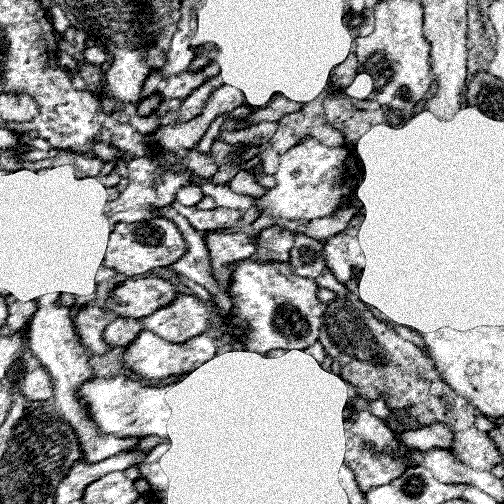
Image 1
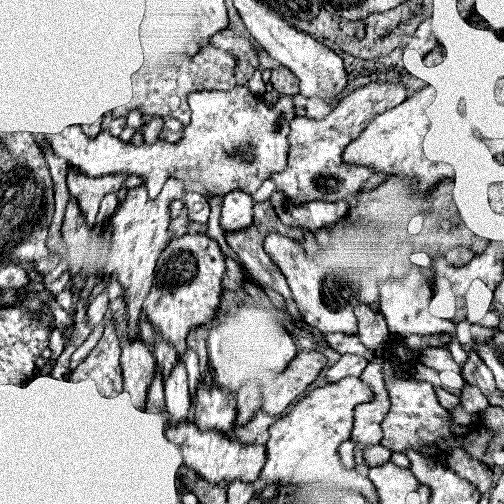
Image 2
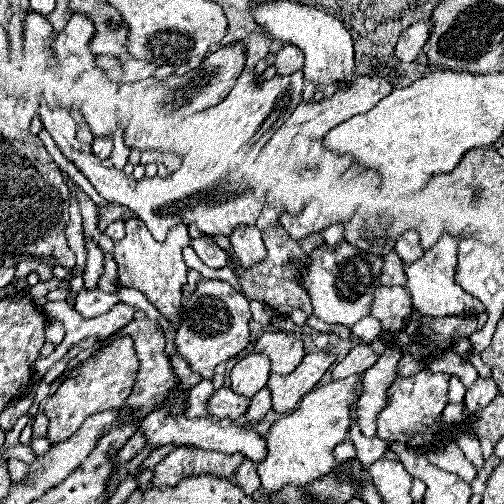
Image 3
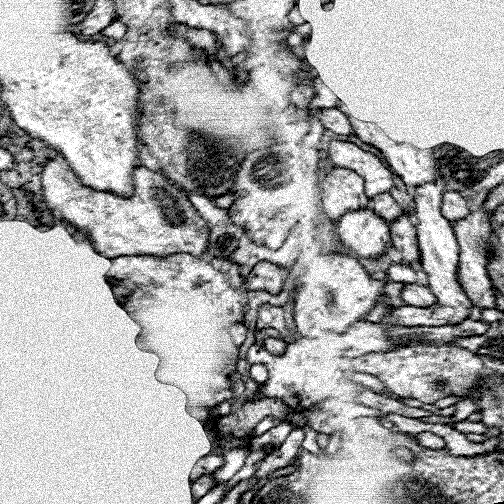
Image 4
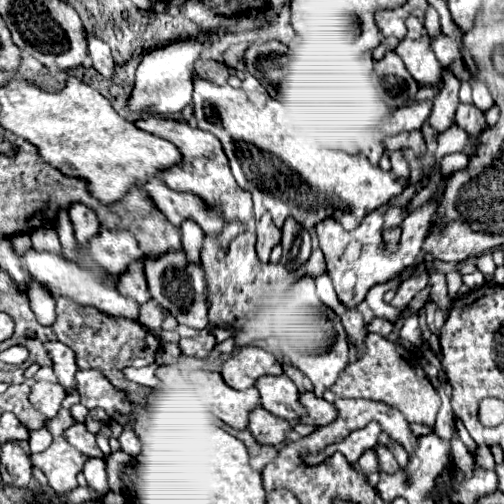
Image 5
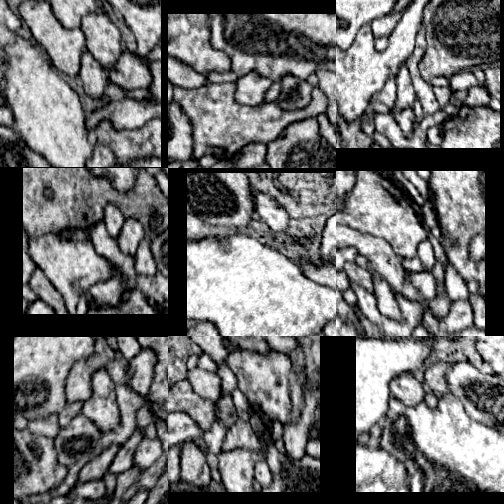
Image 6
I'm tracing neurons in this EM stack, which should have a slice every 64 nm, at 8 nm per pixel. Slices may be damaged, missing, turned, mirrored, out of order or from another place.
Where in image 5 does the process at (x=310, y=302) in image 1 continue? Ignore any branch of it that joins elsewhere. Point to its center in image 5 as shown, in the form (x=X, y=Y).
(x=177, y=288)

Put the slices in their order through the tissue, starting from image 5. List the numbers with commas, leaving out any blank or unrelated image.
5, 6, 3, 2, 4, 1

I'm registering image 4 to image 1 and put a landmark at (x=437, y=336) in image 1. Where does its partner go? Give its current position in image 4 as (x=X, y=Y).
(x=110, y=129)

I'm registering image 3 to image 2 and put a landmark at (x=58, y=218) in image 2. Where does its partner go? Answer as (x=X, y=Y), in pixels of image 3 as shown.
(x=71, y=225)

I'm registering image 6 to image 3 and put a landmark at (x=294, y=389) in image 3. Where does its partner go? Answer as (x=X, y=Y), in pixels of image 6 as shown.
(x=55, y=43)

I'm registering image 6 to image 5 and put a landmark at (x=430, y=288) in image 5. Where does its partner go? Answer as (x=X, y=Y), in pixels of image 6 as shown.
(x=419, y=103)

